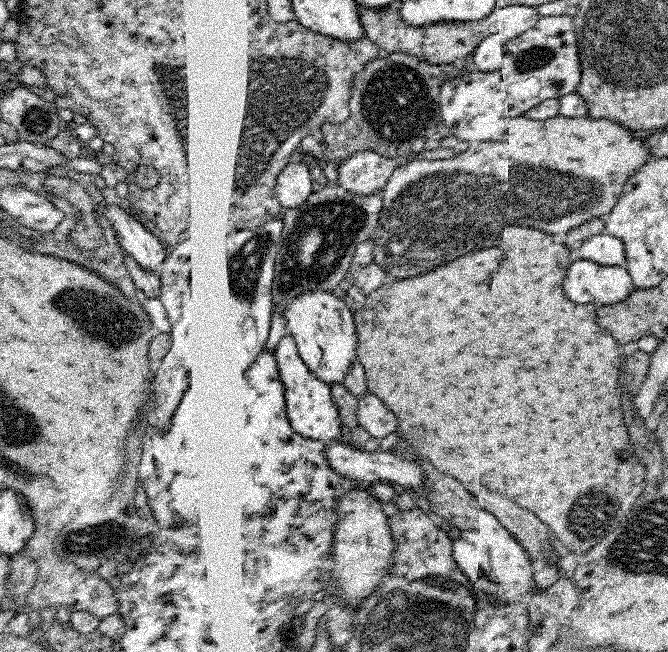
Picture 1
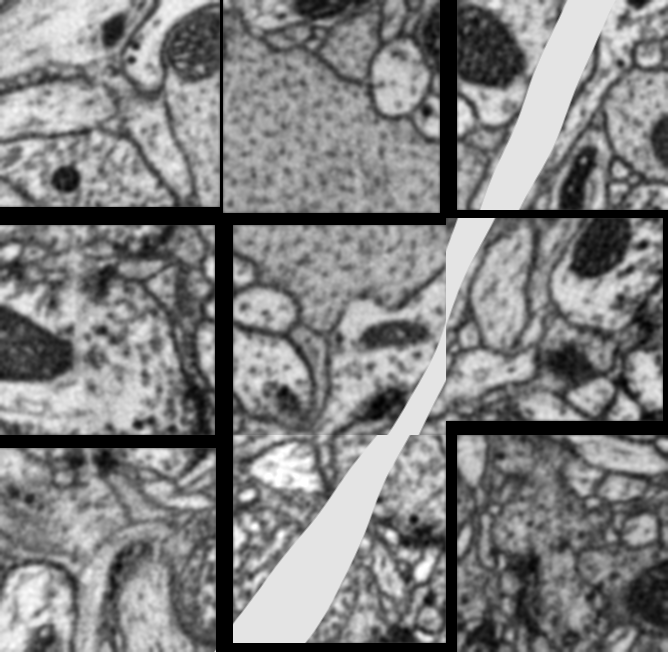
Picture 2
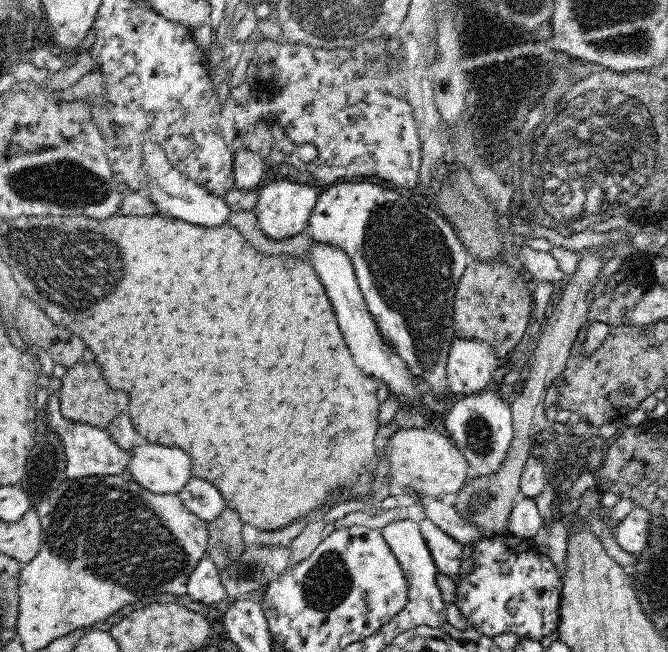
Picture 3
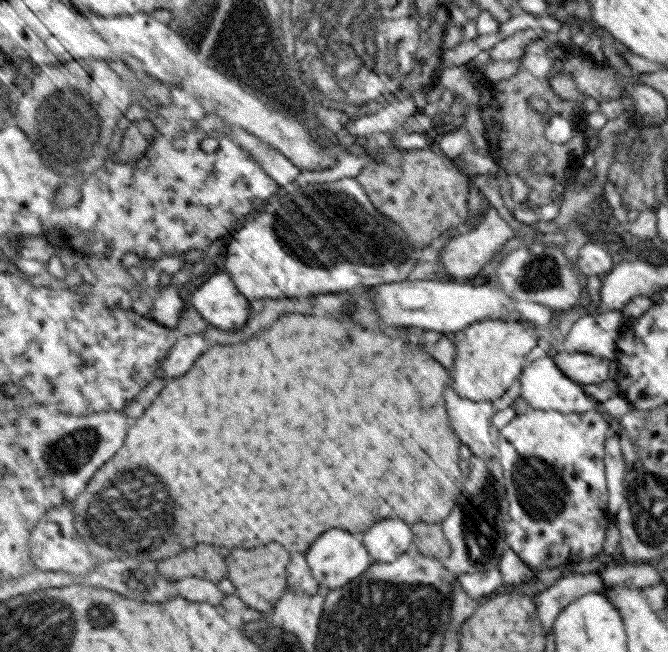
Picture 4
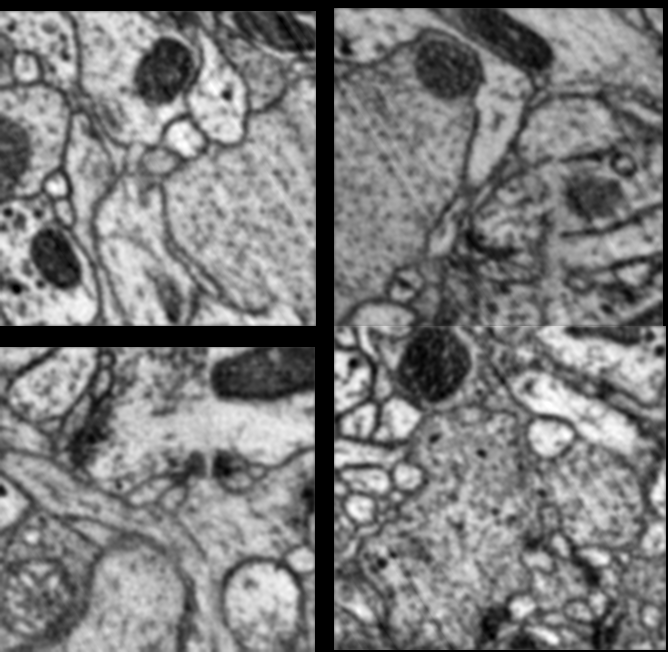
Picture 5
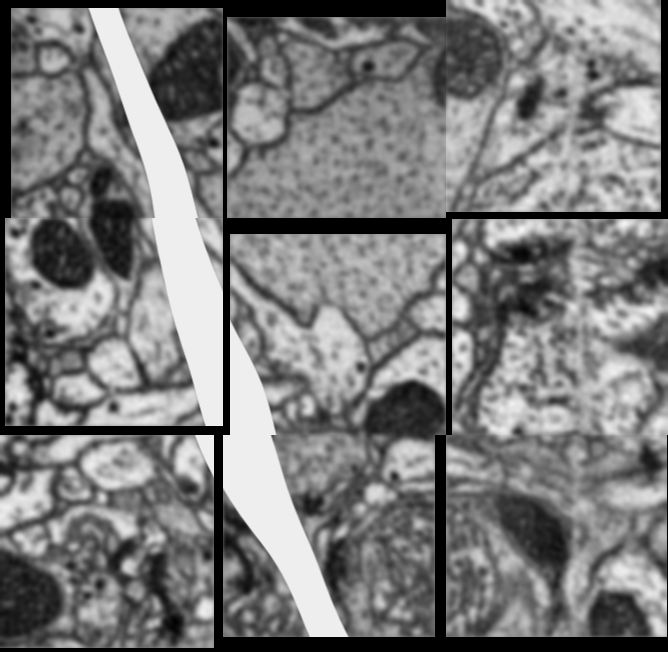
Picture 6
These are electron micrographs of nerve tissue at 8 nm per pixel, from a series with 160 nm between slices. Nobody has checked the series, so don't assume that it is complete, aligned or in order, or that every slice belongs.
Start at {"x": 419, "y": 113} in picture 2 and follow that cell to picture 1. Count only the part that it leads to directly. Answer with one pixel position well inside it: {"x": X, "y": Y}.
{"x": 604, "y": 249}

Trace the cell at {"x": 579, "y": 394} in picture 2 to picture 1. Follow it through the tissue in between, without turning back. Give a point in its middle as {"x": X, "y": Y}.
{"x": 325, "y": 9}

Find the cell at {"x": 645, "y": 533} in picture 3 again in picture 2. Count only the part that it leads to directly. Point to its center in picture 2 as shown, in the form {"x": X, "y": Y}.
{"x": 641, "y": 529}

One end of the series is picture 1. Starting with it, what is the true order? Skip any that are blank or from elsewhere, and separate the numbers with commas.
1, 5, 2, 6, 4, 3

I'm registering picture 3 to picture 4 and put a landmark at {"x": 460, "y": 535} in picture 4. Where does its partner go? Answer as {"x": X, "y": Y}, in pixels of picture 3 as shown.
{"x": 239, "y": 550}

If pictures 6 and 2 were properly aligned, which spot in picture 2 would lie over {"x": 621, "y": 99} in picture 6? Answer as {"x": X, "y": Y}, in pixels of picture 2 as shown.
{"x": 50, "y": 99}

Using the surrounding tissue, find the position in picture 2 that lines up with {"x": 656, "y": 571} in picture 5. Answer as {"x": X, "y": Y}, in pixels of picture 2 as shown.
{"x": 375, "y": 577}

